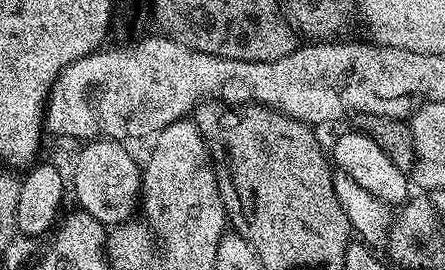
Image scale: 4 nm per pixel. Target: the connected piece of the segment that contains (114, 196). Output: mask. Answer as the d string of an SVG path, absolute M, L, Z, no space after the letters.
M96 139L88 141L82 146L83 149L75 157L75 170L69 173L69 185L75 188L75 201L80 210L93 219L97 219L104 227L114 227L124 224L136 212L137 198L145 185L145 178L141 172L140 162L135 162L133 154L127 150L128 146L122 141L109 141L106 139Z

